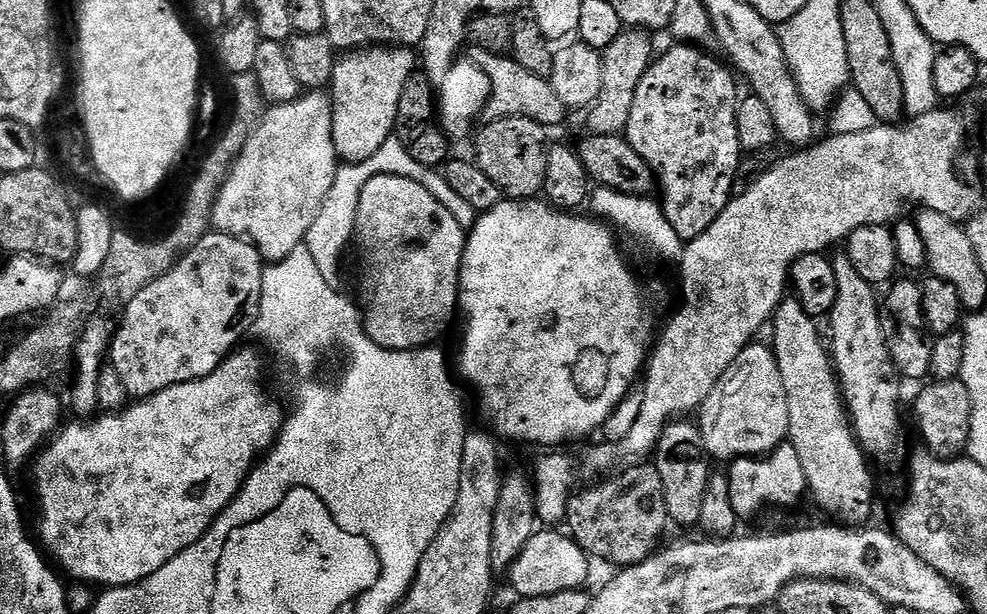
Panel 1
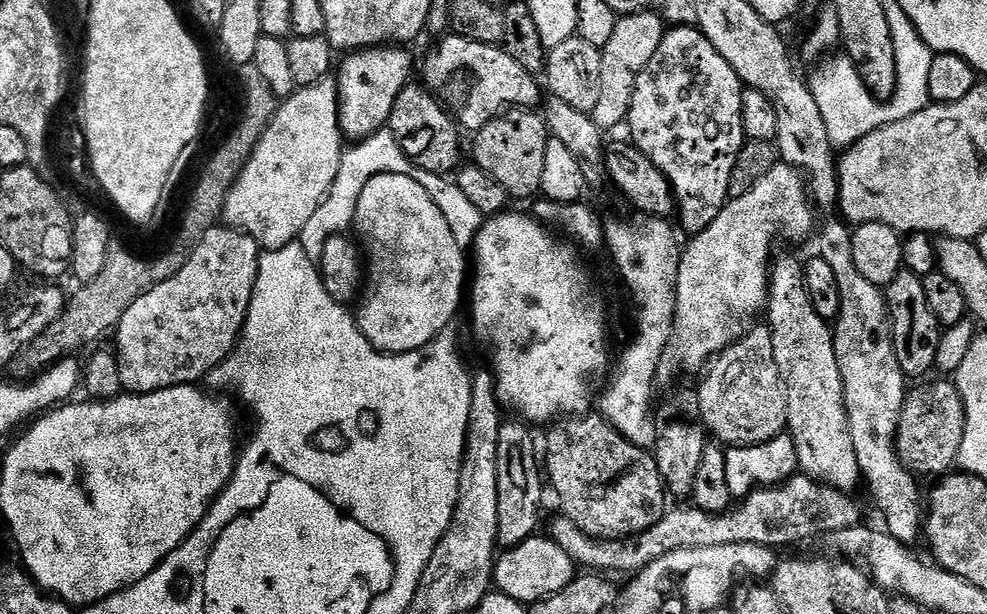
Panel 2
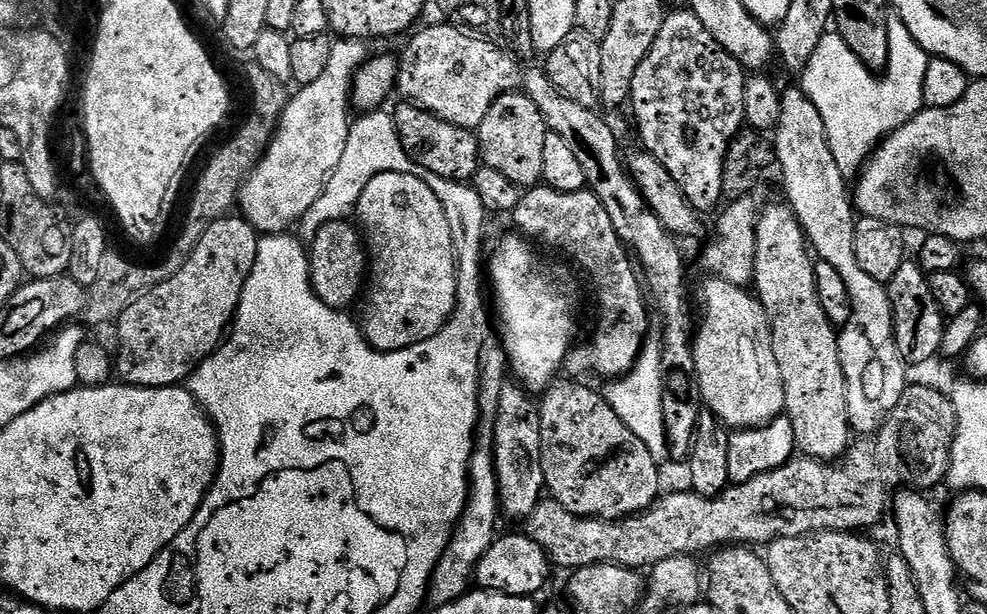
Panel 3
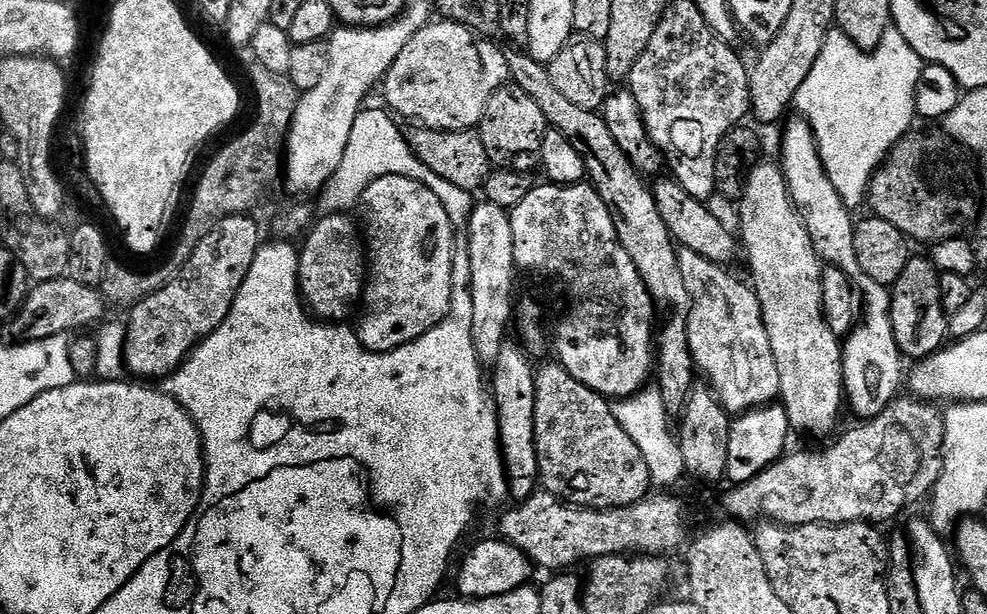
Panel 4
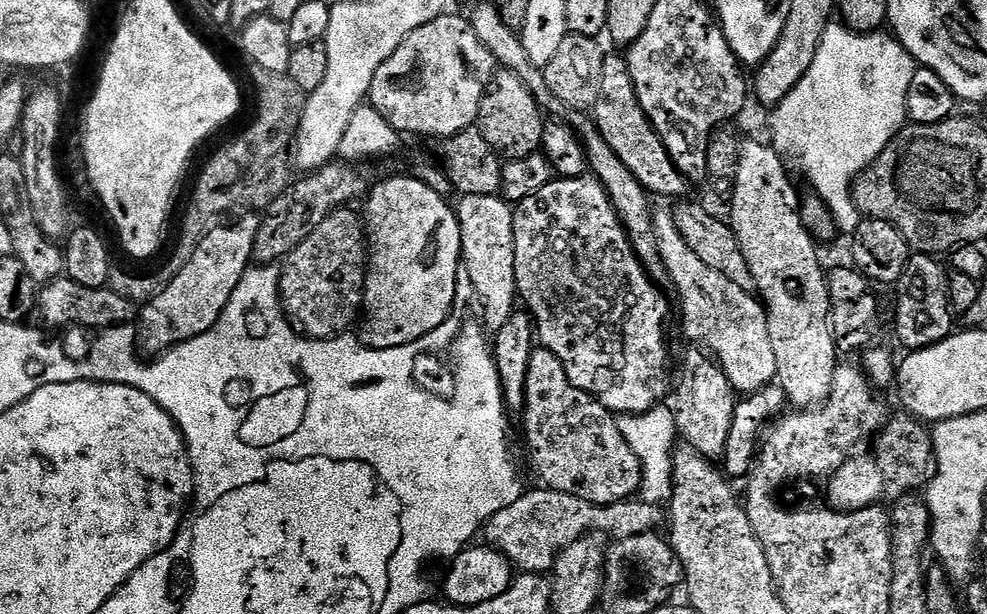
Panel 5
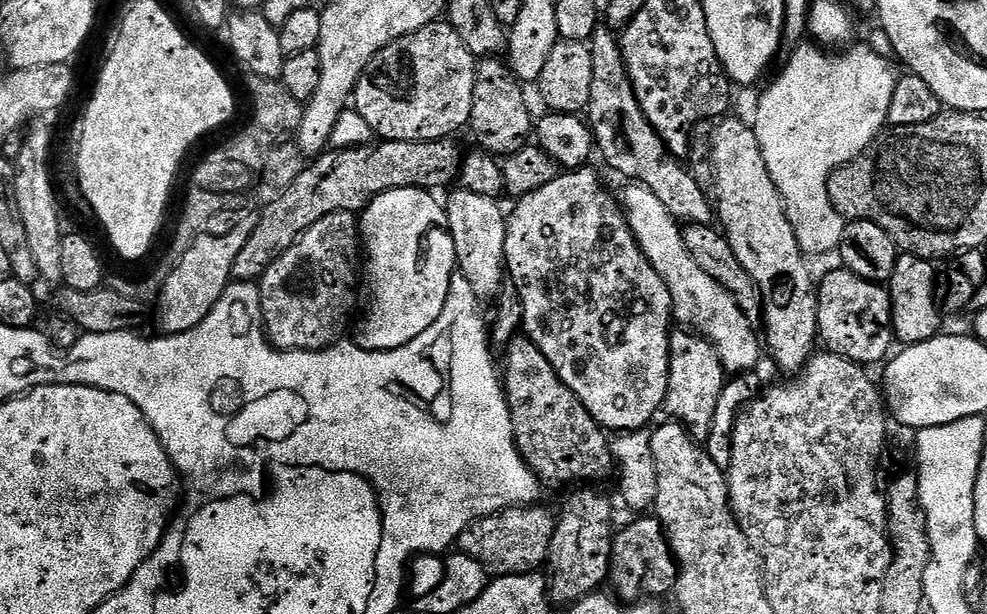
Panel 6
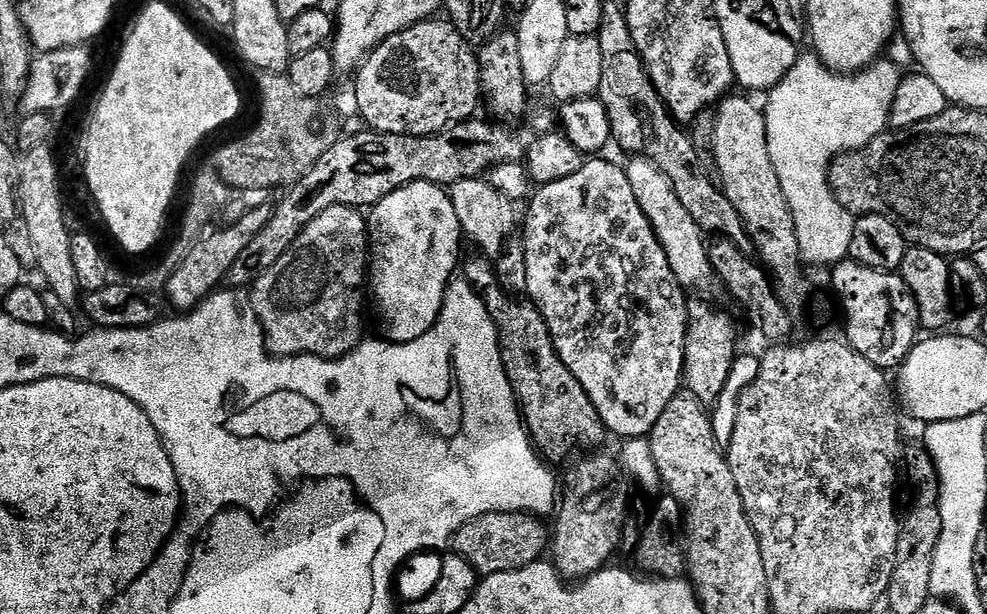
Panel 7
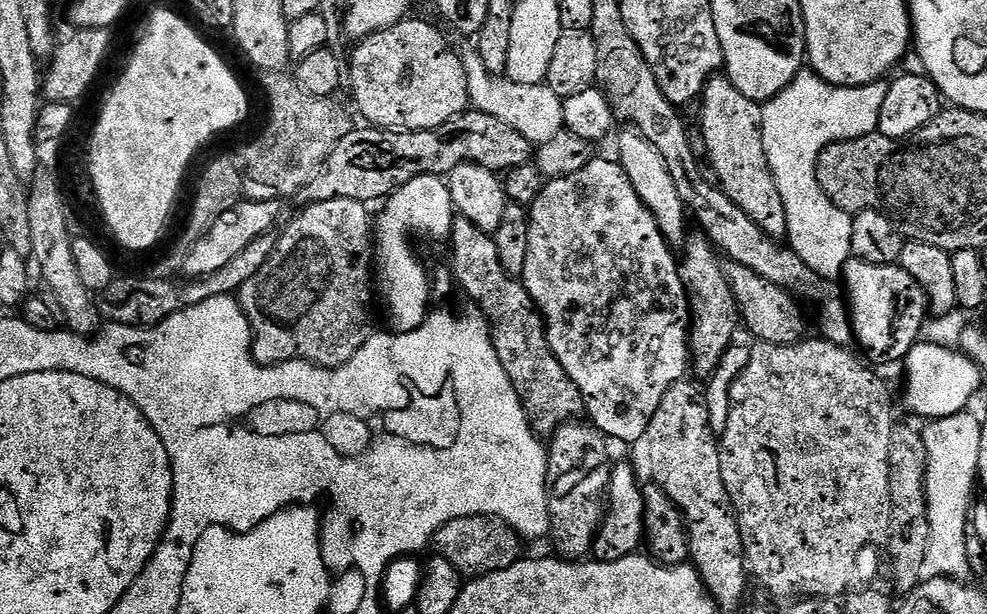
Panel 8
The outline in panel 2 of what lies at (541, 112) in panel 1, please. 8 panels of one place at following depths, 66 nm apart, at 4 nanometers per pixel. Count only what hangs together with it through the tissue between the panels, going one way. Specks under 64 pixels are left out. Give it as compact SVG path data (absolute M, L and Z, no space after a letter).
M448 35L443 37L445 40L437 46L436 52L430 53L425 58L424 79L422 80L429 89L440 93L451 90L452 83L456 80L456 72L469 72L472 75L472 89L469 90L468 97L457 106L456 112L454 111L455 119L465 133L467 131L469 134L480 132L482 126L486 126L507 108L532 110L537 107L536 103L541 103L541 81L526 70L521 63L516 62L503 47L472 41L466 35Z

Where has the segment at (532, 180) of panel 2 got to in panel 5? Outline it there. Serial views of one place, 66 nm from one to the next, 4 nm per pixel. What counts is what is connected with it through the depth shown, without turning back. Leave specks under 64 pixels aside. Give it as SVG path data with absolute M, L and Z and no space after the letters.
M500 70L488 83L488 93L482 98L478 127L486 142L508 160L527 161L541 151L544 143L545 113L518 74Z

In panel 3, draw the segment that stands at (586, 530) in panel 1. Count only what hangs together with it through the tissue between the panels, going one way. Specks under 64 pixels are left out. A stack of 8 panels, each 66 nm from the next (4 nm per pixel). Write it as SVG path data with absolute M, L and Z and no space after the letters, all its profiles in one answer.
M560 384L549 387L543 393L544 401L539 401L540 409L540 433L542 434L542 474L544 475L544 486L547 495L559 502L567 512L575 516L591 516L594 520L624 520L627 516L637 516L640 512L646 512L662 495L660 489L660 468L661 465L651 456L646 443L618 418L618 414L607 404L599 391L587 388L584 384Z

